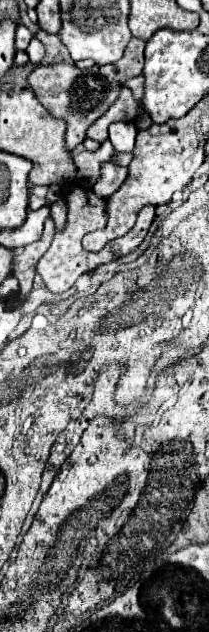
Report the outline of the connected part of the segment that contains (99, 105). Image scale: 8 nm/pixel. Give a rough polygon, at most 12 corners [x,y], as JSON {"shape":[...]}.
{"shape":[[144,39],[120,61],[78,69],[38,65],[28,83],[68,123],[74,149],[86,129],[144,69]]}

